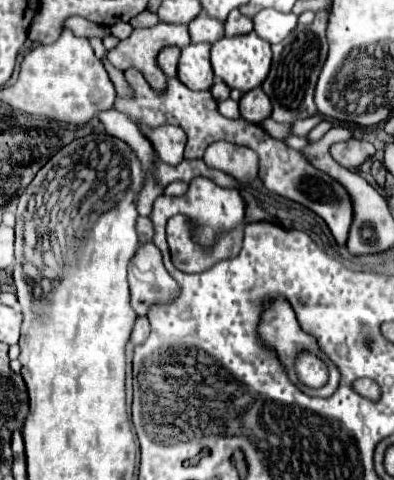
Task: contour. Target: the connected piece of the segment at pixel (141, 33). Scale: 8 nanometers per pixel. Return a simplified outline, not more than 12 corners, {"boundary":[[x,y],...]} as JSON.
{"boundary":[[187,26],[135,28],[107,52],[115,68],[135,68],[155,92],[167,88],[157,65],[165,46],[191,42]]}

